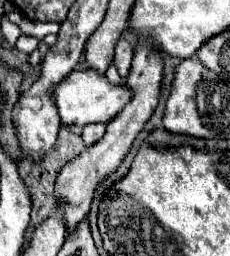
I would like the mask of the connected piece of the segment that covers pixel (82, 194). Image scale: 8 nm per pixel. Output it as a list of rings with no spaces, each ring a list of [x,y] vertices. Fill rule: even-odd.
[[[138,42],[136,54],[132,60],[132,68],[130,68],[130,76],[126,78],[126,84],[134,92],[132,102],[128,102],[124,106],[124,110],[114,120],[108,122],[108,130],[106,130],[104,138],[100,142],[96,142],[96,146],[86,148],[78,158],[68,162],[64,166],[64,170],[60,172],[60,178],[56,182],[56,192],[58,192],[56,204],[64,208],[68,232],[72,232],[76,228],[76,222],[80,222],[84,218],[84,214],[88,214],[98,184],[120,166],[120,162],[128,154],[136,134],[144,128],[146,120],[152,116],[152,112],[160,100],[162,68],[164,68],[164,62],[162,62],[160,50],[152,50],[152,46],[144,46],[144,42]]]

